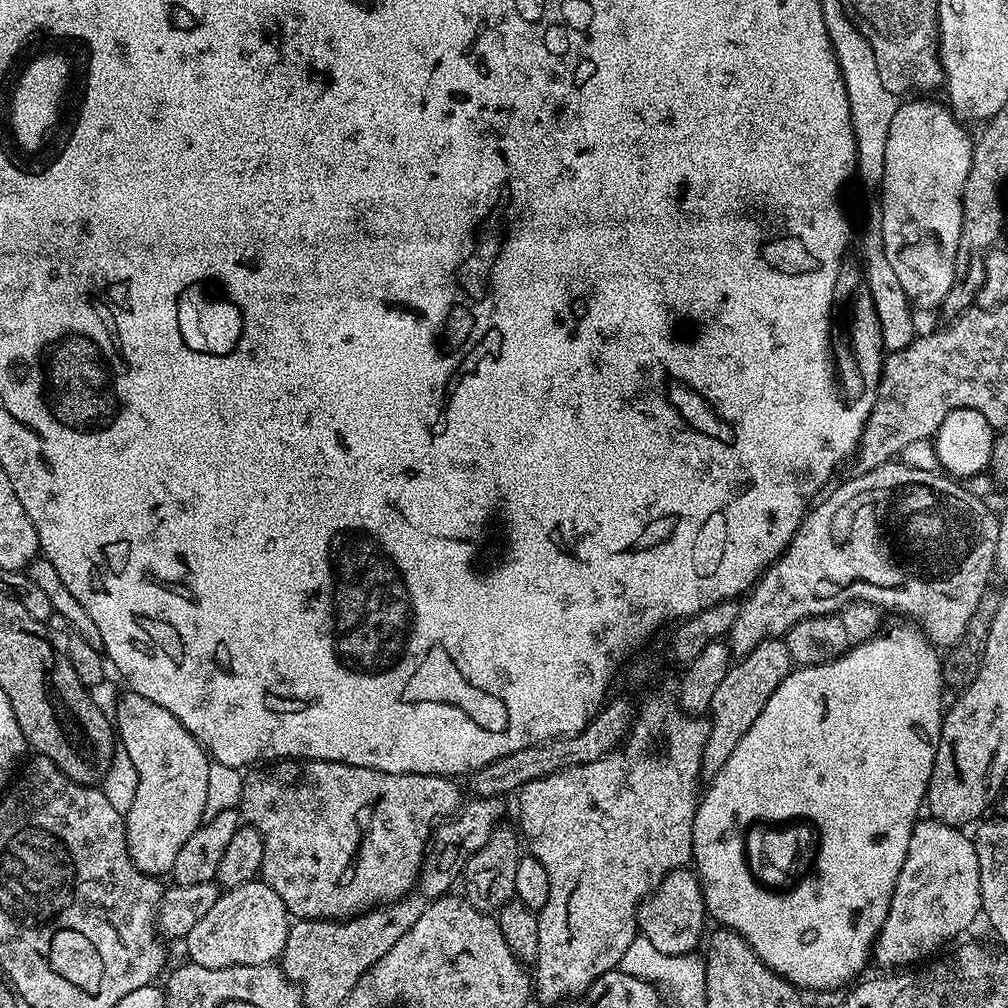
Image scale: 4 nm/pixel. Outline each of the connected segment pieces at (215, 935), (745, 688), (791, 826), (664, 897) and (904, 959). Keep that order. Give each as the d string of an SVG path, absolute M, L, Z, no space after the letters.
M263 879L248 880L242 886L229 888L206 910L206 918L194 926L186 937L186 947L188 949L188 960L198 966L210 966L211 968L221 968L222 966L258 966L259 964L271 964L279 961L284 955L286 938L288 937L288 926L290 923L290 913L278 898L278 894L269 884L265 884Z
M773 638L758 642L754 650L739 657L729 667L726 678L714 690L714 702L710 709L710 723L706 746L702 750L702 772L711 778L726 766L726 758L734 754L734 746L742 742L742 734L754 726L754 718L762 714L762 706L770 702L770 694L778 690L778 686L785 680L788 673L793 671L794 665L790 658L790 650L786 650L783 639Z
M756 816L740 839L744 872L764 896L792 896L792 892L800 892L820 872L820 852L824 852L824 828L812 816Z
M687 867L668 873L664 881L652 891L652 895L647 896L636 909L639 935L645 936L655 948L662 950L662 954L671 956L686 956L695 953L699 944L701 947L705 935L704 920L706 921L704 891L700 888L695 871Z
M931 818L917 819L914 830L910 834L910 846L906 850L906 862L902 862L902 870L898 870L898 882L894 886L894 894L890 898L890 908L886 914L886 918L882 922L882 930L880 937L876 939L874 949L874 960L880 964L904 964L900 966L912 966L923 956L928 956L931 952L936 952L943 946L947 940L955 938L959 932L964 932L972 923L975 922L976 916L981 915L982 909L980 906L980 875L978 874L978 854L976 853L976 845L971 835L963 836L965 833L959 828L951 828L948 824L943 824Z

